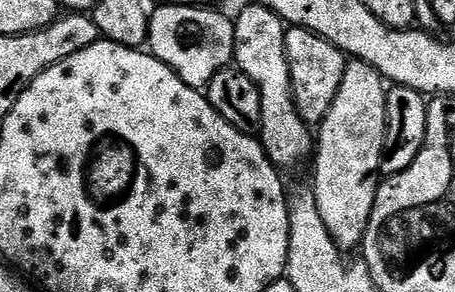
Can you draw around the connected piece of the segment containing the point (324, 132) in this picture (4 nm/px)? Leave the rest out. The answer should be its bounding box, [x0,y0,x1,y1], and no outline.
[313,61,388,253]

